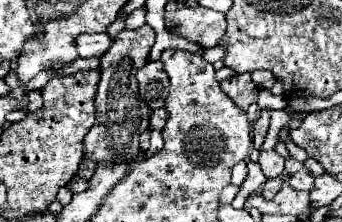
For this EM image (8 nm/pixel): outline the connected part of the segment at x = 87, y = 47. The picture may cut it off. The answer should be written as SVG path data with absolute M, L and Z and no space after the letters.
M79 34L75 40L79 58L91 58L95 54L105 54L105 50L111 46L109 34Z

